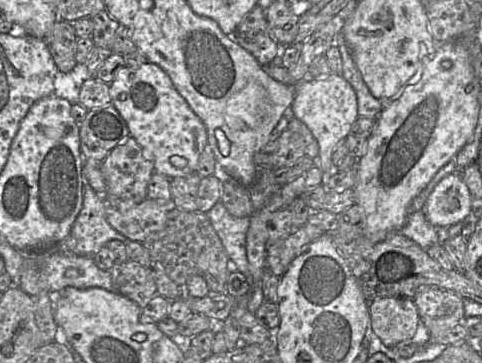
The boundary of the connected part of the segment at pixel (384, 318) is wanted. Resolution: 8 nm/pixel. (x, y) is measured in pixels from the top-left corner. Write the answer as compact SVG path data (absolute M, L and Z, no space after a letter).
M383 297L369 301L370 326L386 347L411 340L420 322L417 307L410 298Z

